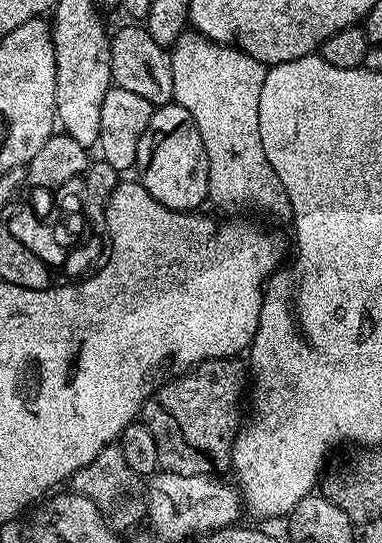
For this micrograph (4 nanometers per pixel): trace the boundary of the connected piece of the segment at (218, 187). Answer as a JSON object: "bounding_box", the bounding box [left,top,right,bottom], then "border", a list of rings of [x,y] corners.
{"bounding_box":[170,30,291,217],"border":[[[194,30],[184,32],[170,49],[170,53],[174,103],[185,106],[185,110],[193,114],[193,122],[197,122],[197,130],[201,133],[201,142],[205,142],[205,154],[209,158],[207,195],[210,203],[224,208],[227,211],[224,213],[227,214],[268,212],[271,216],[290,217],[291,207],[285,194],[285,186],[281,178],[273,174],[273,166],[269,166],[269,158],[265,158],[265,146],[261,146],[261,126],[257,106],[261,103],[261,86],[267,73],[265,65],[232,45],[207,40]]]}

